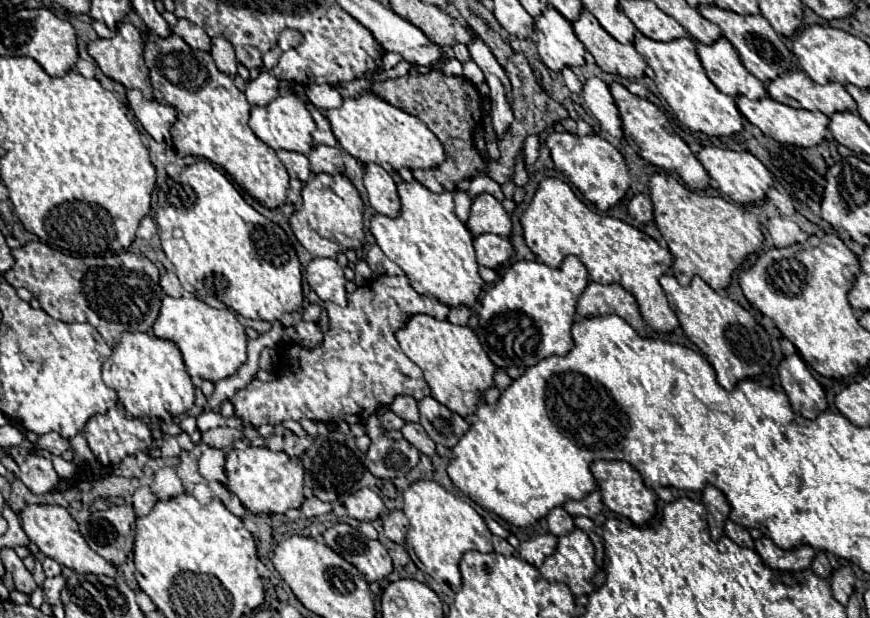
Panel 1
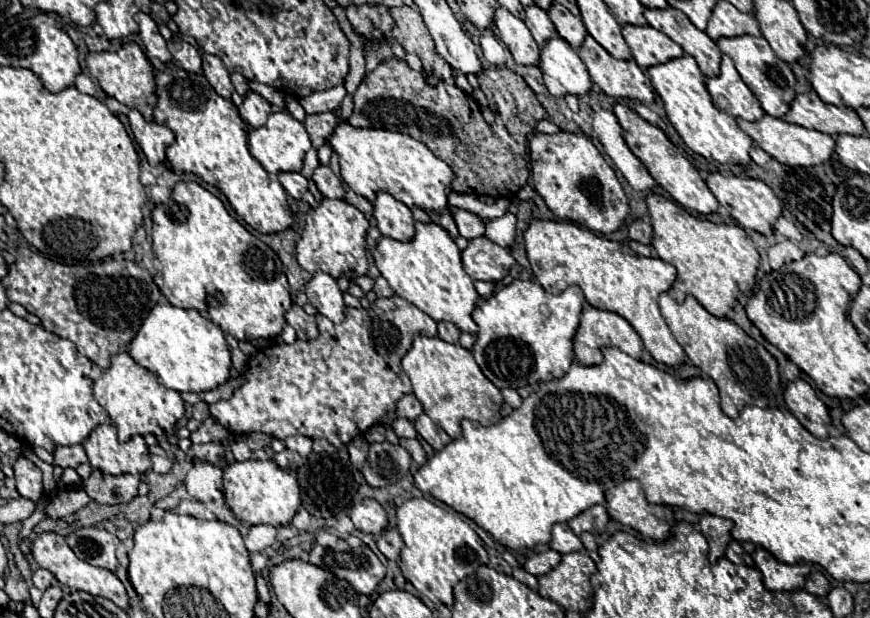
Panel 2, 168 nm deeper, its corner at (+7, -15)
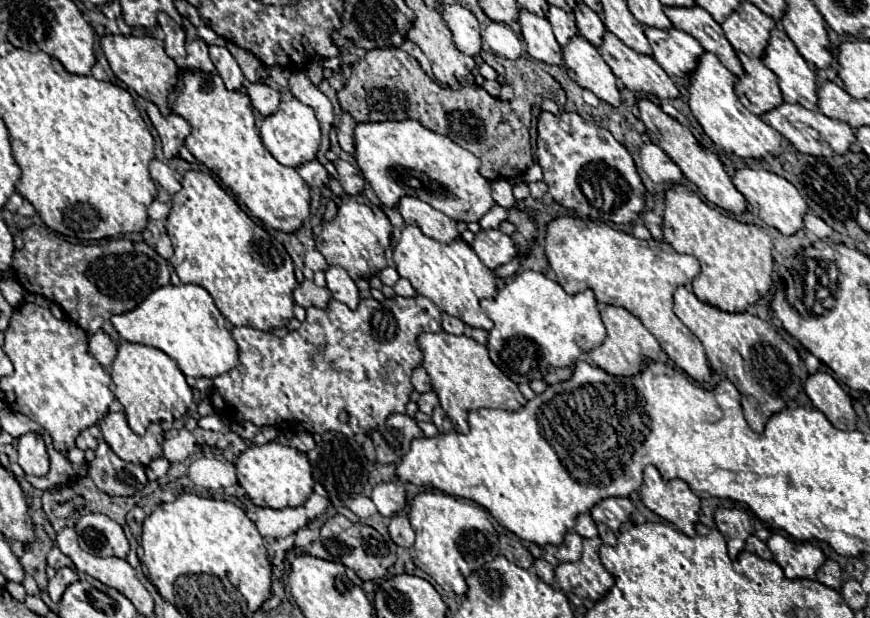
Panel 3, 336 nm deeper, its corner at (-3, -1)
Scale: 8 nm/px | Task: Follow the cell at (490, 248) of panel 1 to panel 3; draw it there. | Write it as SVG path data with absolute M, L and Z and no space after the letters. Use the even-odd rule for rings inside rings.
M498 229L480 231L472 243L472 249L488 269L496 269L512 261L516 255L514 241L508 235L500 233Z

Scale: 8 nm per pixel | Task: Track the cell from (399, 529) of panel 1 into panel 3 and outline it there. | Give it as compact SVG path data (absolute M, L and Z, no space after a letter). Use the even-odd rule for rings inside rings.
M404 513L394 515L388 531L390 531L390 537L396 545L400 545L400 547L412 547L414 545L414 531L410 527L408 515L404 515Z

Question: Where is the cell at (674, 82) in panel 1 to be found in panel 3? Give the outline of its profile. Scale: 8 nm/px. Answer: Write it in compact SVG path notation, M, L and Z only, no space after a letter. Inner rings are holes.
M704 53L698 61L698 67L688 77L688 91L690 91L690 109L698 123L702 125L704 133L726 153L734 153L742 159L764 159L766 155L778 155L782 135L766 125L758 115L752 115L738 99L734 91L736 75L730 73L716 55Z

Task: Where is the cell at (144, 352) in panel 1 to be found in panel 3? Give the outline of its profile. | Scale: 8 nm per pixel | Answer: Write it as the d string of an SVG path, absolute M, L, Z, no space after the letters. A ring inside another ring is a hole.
M120 343L118 355L110 369L112 377L112 393L122 403L128 425L134 433L144 435L146 427L150 423L158 421L174 421L186 415L188 405L192 403L192 389L186 383L184 373L180 373L180 367L172 357L162 353L160 349L140 345L140 343Z

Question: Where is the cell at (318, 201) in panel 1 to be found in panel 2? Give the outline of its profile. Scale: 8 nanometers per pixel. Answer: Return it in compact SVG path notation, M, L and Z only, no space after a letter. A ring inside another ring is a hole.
M322 199L318 207L306 213L306 227L296 243L296 259L308 273L324 271L338 279L340 275L366 275L366 231L368 219L344 199Z

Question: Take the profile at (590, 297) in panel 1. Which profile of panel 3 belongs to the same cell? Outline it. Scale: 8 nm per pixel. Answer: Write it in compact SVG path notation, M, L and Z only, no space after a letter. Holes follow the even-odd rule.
M598 305L600 307L600 315L602 315L602 321L606 325L606 331L608 331L608 337L606 341L592 349L590 351L590 359L592 359L592 365L610 373L610 375L616 375L616 377L634 377L638 373L644 371L646 367L646 359L652 359L652 361L658 361L660 359L660 343L654 339L654 335L642 325L642 321L638 317L634 317L630 311L626 311L624 307L614 307L614 305Z

